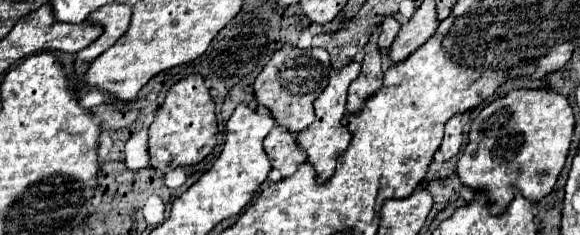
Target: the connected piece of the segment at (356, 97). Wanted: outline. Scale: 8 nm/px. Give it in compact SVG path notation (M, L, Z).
M380 28L370 36L368 44L364 46L364 60L362 60L362 72L360 76L350 84L348 88L348 112L358 112L362 102L380 90L382 86L382 58L376 44L376 36L380 34Z

